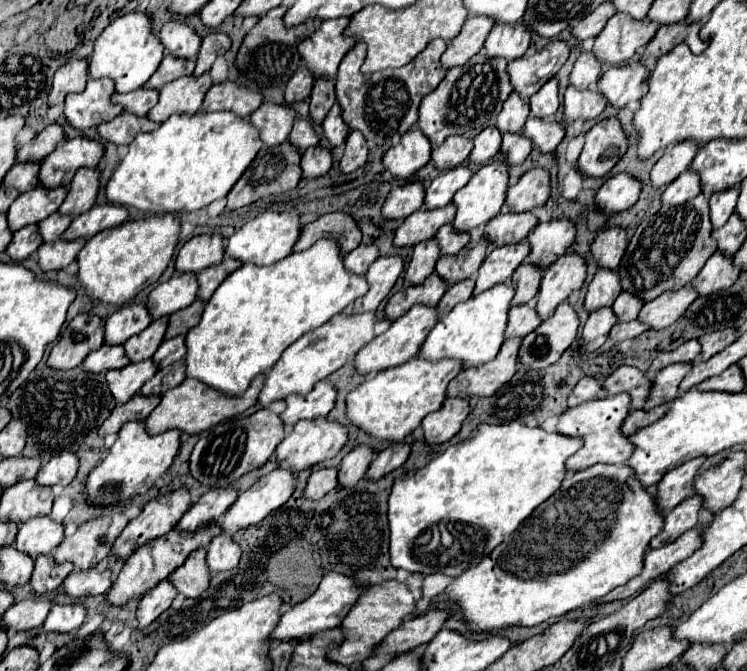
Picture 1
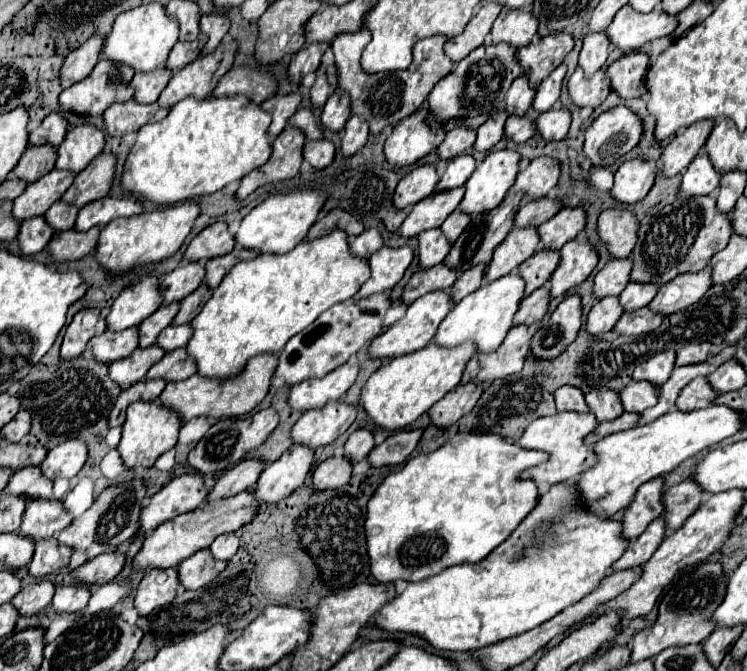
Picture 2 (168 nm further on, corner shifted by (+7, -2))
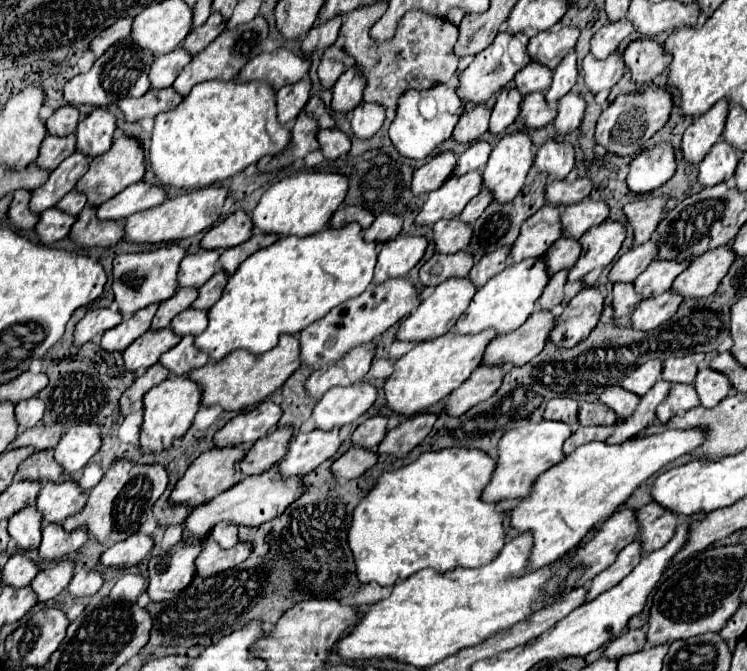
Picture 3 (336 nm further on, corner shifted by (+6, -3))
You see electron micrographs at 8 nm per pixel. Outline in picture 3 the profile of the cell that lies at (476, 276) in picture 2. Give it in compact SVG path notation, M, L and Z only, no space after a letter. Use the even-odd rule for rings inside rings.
M498 248L490 254L486 254L468 274L468 278L480 288L484 286L492 276L496 276L498 272L502 272L506 268L506 260L508 260L510 248Z

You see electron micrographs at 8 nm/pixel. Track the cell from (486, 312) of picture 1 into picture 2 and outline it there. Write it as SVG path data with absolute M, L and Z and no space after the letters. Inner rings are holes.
M515 271L511 275L505 275L493 283L479 287L477 291L473 291L471 295L467 295L459 303L455 303L455 307L449 311L449 315L441 321L441 325L433 337L433 343L453 349L453 347L459 347L459 345L471 341L471 343L475 343L479 353L497 351L497 347L503 343L507 331L513 327L513 315L523 299L523 289L525 289L525 281Z

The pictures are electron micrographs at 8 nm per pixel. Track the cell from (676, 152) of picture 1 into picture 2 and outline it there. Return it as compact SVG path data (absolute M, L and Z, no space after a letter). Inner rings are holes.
M709 121L693 123L693 127L687 127L685 131L679 131L675 135L675 139L661 153L661 163L663 165L661 165L659 173L665 175L665 177L675 177L681 171L685 171L689 167L689 163L693 161L693 157L703 147L709 133L711 133L711 123Z

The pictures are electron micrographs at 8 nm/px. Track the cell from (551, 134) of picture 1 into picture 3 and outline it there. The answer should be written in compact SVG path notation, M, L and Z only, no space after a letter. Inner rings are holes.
M568 92L566 96L562 96L558 100L558 116L554 120L558 134L564 136L564 134L576 130L584 118L584 112L586 112L586 102L580 94Z

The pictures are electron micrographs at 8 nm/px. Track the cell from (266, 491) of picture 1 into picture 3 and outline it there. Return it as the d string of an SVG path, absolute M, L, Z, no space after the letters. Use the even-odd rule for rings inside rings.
M340 428L332 430L312 430L308 434L298 434L288 448L286 458L278 464L278 472L288 476L304 476L310 474L316 466L320 466L324 460L332 458L342 440L338 436Z

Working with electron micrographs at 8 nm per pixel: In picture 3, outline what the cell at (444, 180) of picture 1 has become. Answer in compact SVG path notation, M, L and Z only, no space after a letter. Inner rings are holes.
M474 140L458 158L458 166L454 170L454 174L464 174L464 172L470 172L470 170L482 170L488 162L488 156L490 156L490 150L492 146L486 142L486 140Z

